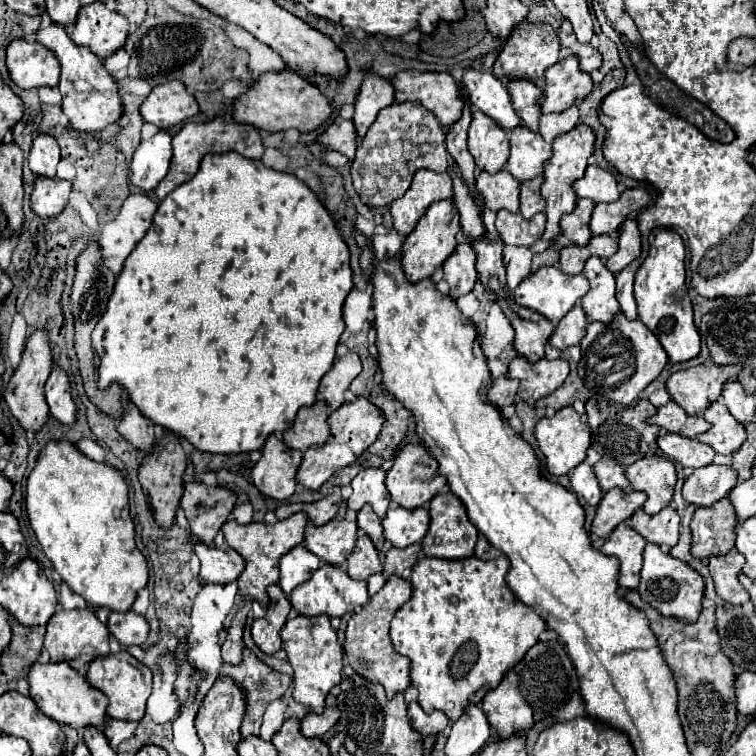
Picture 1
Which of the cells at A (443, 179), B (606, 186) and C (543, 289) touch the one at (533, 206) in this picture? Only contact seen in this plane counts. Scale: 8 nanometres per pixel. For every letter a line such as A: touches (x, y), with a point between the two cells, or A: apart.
A: apart
B: apart
C: apart

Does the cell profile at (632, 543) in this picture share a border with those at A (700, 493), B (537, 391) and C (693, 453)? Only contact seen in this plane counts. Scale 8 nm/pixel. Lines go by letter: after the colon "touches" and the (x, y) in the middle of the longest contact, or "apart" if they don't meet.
A: apart
B: apart
C: apart

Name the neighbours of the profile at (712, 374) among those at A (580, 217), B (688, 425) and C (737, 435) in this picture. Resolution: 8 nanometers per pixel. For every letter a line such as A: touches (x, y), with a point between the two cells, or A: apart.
A: apart
B: touches (684, 409)
C: touches (710, 404)

